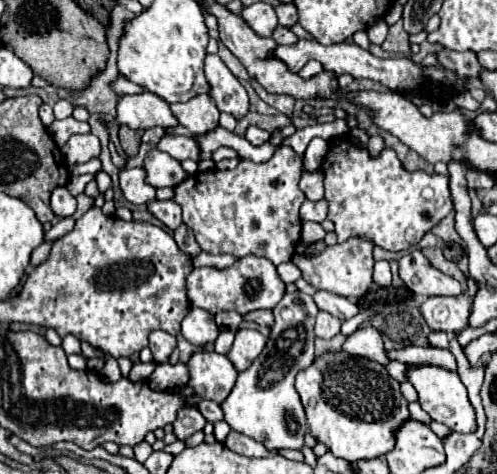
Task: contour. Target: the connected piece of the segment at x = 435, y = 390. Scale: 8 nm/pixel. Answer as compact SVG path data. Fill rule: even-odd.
M415 365L407 369L407 381L417 389L419 393L419 403L421 407L435 419L441 421L443 425L447 425L449 429L455 429L459 433L467 433L467 431L475 431L475 411L467 399L467 389L461 383L461 379L457 377L457 373L437 367L437 365Z

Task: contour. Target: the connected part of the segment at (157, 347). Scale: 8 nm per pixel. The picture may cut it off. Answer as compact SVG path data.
M151 331L149 335L149 349L153 351L153 359L155 361L167 361L173 347L175 347L175 337L169 335L167 331Z

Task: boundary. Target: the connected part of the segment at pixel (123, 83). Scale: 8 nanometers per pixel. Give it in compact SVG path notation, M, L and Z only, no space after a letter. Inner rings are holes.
M119 75L115 81L111 81L111 89L113 89L117 95L125 95L125 93L141 93L141 91L143 91L143 87L131 83L129 79L125 79L125 77L121 77L121 75Z

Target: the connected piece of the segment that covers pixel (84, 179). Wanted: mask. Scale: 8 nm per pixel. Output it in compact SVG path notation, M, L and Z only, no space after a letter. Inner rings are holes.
M84 174L80 176L72 176L68 181L66 188L73 196L77 196L84 192L87 183L94 180L95 177L92 174Z

